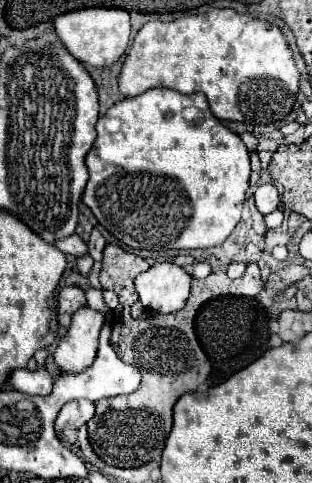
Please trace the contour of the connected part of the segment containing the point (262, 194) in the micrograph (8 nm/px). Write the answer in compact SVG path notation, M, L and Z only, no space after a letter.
M273 184L259 186L253 194L253 200L255 200L255 206L261 214L269 214L269 212L279 208L279 192Z

